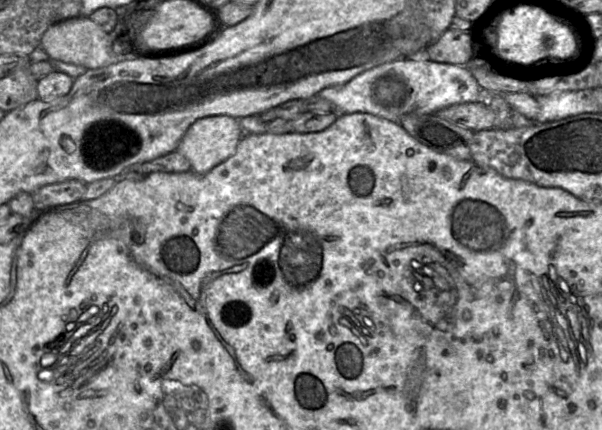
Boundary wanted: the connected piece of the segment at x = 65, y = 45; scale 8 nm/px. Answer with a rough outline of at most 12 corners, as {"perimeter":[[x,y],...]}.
{"perimeter":[[89,17],[52,25],[39,46],[53,60],[96,69],[120,61]]}

